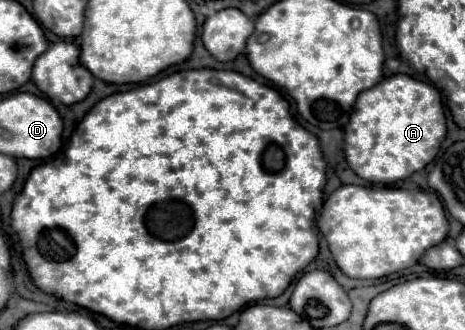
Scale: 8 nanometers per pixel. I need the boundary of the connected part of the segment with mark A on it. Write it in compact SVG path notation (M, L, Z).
M395 74L381 80L377 86L359 94L349 124L345 126L345 156L351 170L373 184L393 184L409 178L413 172L425 168L439 152L439 146L447 134L441 94L435 86L419 82L407 74Z

